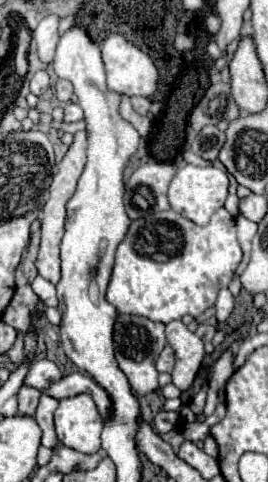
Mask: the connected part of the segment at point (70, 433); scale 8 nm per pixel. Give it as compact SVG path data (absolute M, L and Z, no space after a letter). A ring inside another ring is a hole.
M78 394L60 400L54 412L58 440L82 454L96 454L100 450L100 432L104 422L88 394Z

